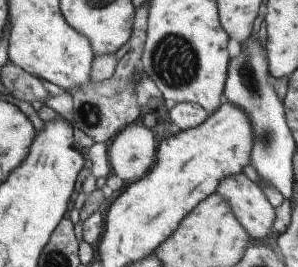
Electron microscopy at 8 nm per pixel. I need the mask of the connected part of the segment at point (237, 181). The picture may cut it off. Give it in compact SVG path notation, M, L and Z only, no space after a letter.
M244 173L221 180L216 192L232 206L236 219L250 237L264 239L270 235L276 219L275 207Z

